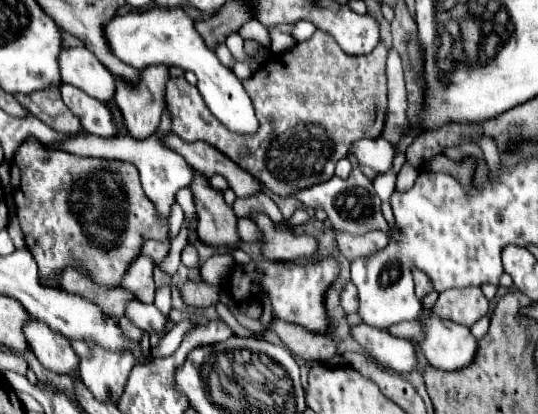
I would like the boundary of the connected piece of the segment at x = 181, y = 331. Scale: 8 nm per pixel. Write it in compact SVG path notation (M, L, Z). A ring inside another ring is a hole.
M182 321L182 323L178 323L178 325L174 325L174 327L164 335L164 339L160 341L160 345L154 347L154 351L152 351L154 359L172 355L172 353L178 349L178 345L180 345L182 335L186 335L186 331L190 331L190 327L194 327L194 325L196 325L194 321Z

